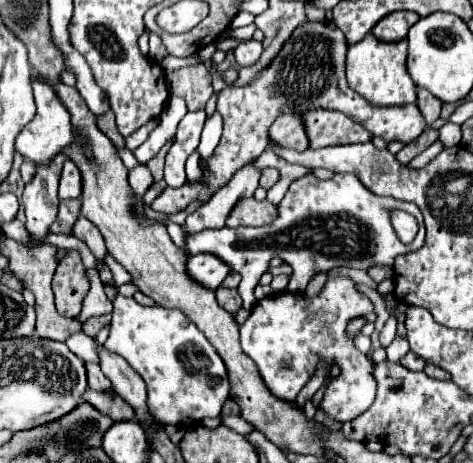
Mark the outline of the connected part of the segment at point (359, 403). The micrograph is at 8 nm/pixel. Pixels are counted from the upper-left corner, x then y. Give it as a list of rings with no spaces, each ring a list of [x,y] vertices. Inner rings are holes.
[[[333,276],[327,280],[323,292],[315,298],[309,298],[305,294],[279,292],[279,294],[271,294],[267,298],[263,298],[261,302],[257,302],[257,306],[253,306],[253,310],[251,310],[251,316],[241,326],[241,346],[243,346],[243,352],[257,364],[267,388],[277,398],[287,400],[287,402],[295,402],[301,388],[315,374],[319,360],[339,364],[341,374],[335,380],[331,380],[331,378],[325,380],[327,392],[323,396],[321,408],[327,414],[331,414],[335,420],[347,422],[351,418],[357,418],[359,414],[363,414],[363,410],[367,410],[371,406],[371,402],[375,400],[375,390],[377,390],[377,382],[373,378],[373,362],[363,352],[359,352],[353,346],[353,338],[347,336],[347,322],[361,314],[369,314],[369,312],[373,312],[373,304],[369,302],[369,298],[365,298],[361,292],[357,292],[355,284],[349,278]]]

